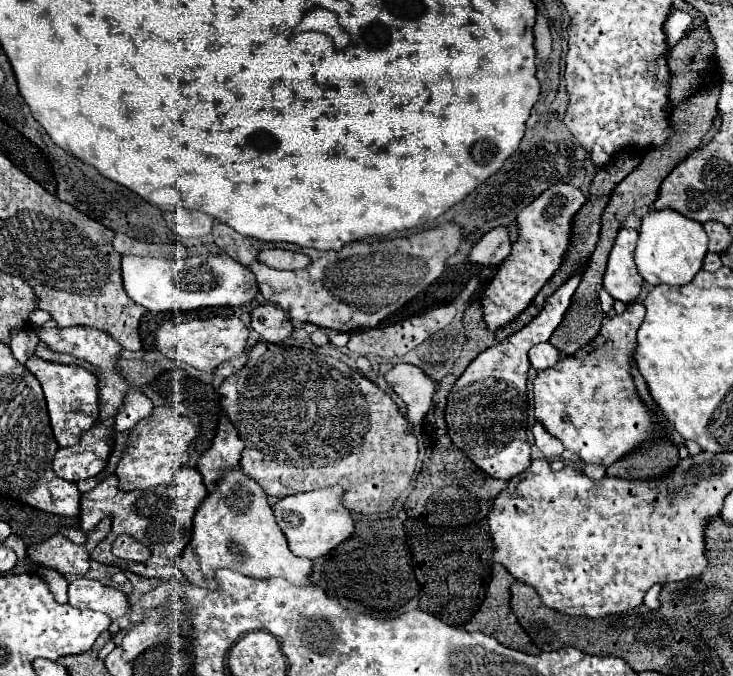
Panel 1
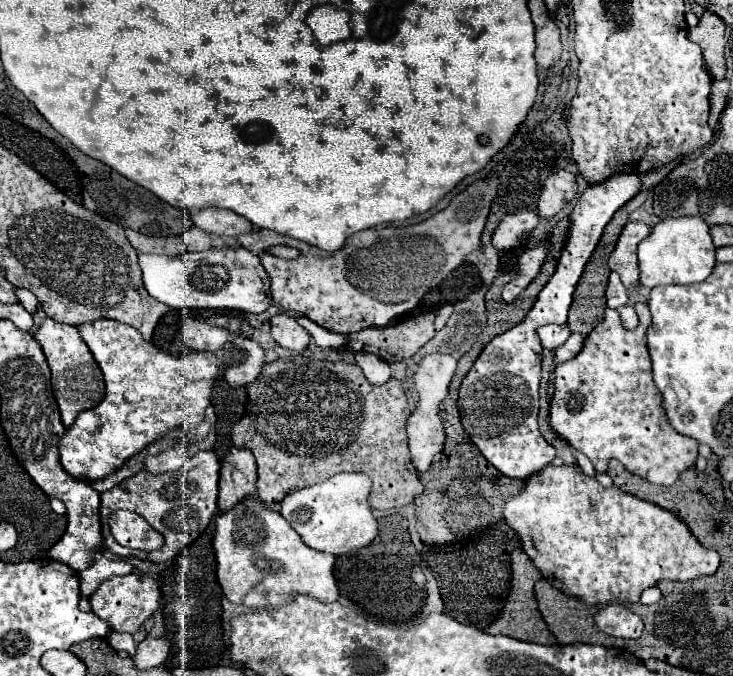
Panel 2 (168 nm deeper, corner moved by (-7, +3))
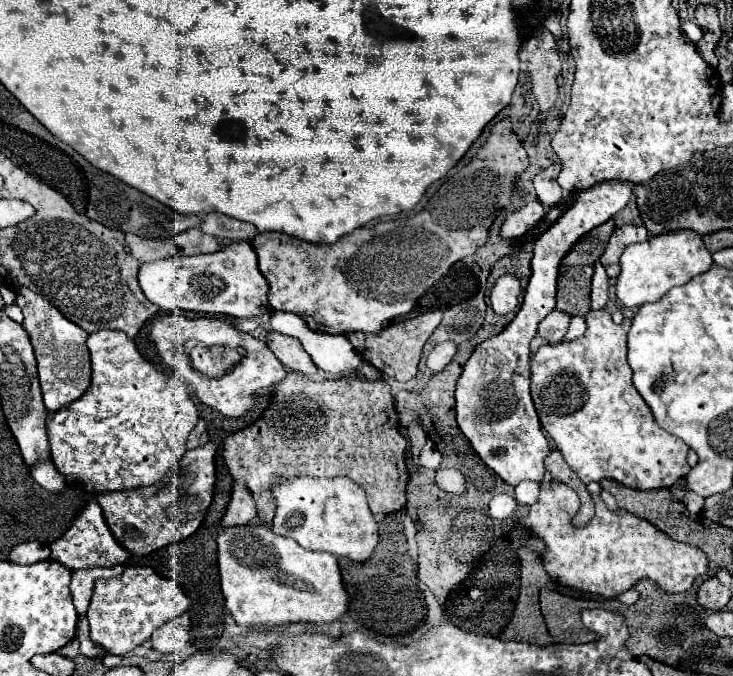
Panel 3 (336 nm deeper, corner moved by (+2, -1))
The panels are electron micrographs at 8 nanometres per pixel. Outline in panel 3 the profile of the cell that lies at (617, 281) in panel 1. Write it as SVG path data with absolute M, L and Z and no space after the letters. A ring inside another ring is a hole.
M626 224L626 226L618 226L612 232L612 236L610 236L608 244L606 244L606 250L604 250L602 258L600 258L600 262L606 268L606 272L608 272L610 278L616 278L620 274L620 262L618 260L620 260L624 248L630 246L630 244L642 242L646 238L648 238L648 230L644 226Z

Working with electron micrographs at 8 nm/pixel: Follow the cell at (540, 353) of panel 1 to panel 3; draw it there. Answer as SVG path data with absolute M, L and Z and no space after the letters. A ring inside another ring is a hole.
M556 308L556 310L552 310L552 312L540 322L538 334L540 334L548 344L554 344L554 342L560 342L560 340L566 336L568 324L570 324L570 314Z

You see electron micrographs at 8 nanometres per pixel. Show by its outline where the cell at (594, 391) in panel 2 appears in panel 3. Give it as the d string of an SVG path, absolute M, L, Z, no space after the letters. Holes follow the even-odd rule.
M590 310L586 314L588 328L580 338L574 342L544 344L530 356L530 394L544 430L584 484L616 480L634 490L670 488L690 472L686 462L688 446L656 424L648 404L632 384L632 368L626 360L630 324L630 318L624 318L622 324L614 324L606 310Z

